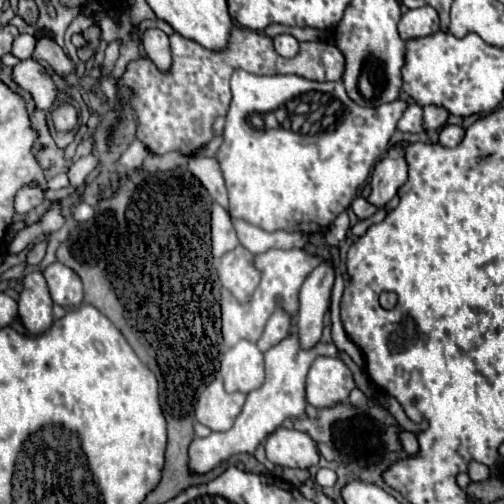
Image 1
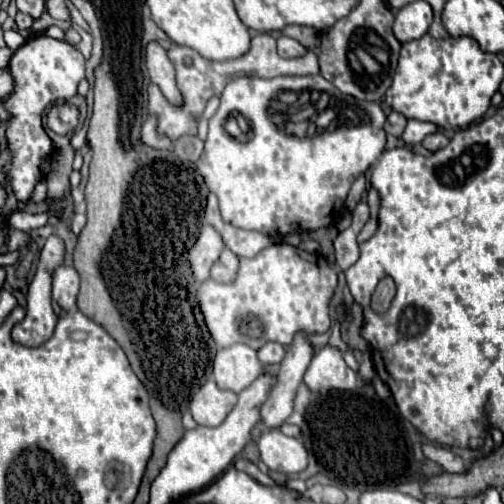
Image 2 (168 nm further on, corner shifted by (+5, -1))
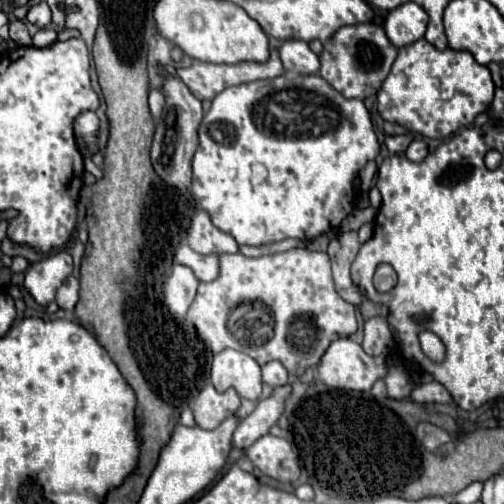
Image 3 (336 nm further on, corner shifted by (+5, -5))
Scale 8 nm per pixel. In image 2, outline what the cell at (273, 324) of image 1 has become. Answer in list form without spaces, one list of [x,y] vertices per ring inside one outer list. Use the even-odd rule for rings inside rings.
[[[267,343],[263,349],[259,349],[259,361],[263,365],[277,365],[277,363],[281,363],[283,357],[285,357],[285,347],[283,345]]]

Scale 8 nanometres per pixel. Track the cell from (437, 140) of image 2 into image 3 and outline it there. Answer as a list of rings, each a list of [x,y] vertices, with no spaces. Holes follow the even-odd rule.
[[[417,139],[417,141],[413,141],[411,145],[409,145],[409,149],[407,149],[407,153],[405,153],[411,161],[423,161],[427,155],[429,155],[429,147],[427,147],[427,143],[423,141],[423,139]]]

